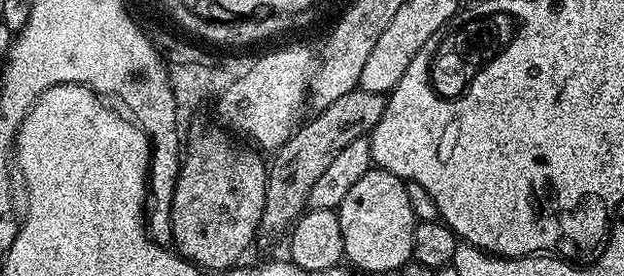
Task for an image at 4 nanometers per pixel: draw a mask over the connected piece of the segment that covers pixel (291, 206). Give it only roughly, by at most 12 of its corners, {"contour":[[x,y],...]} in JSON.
{"contour":[[349,91],[304,121],[267,172],[258,237],[288,233],[387,98]]}

